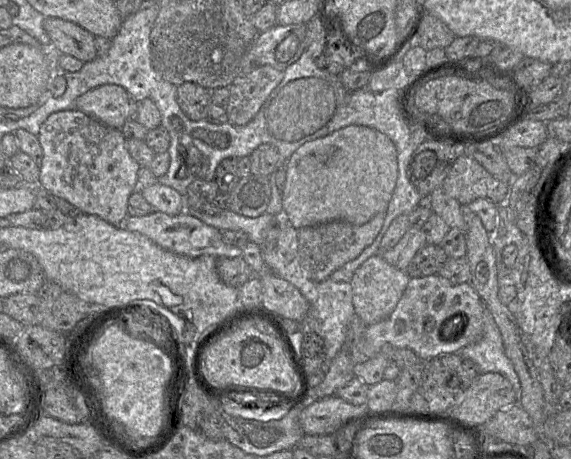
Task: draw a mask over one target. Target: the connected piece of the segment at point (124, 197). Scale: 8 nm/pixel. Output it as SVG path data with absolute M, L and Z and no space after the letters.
M78 109L61 110L47 117L37 137L43 150L37 187L43 187L56 198L66 199L81 213L97 215L110 224L122 225L128 216L129 197L139 189L140 165L130 155L121 129L107 126Z

